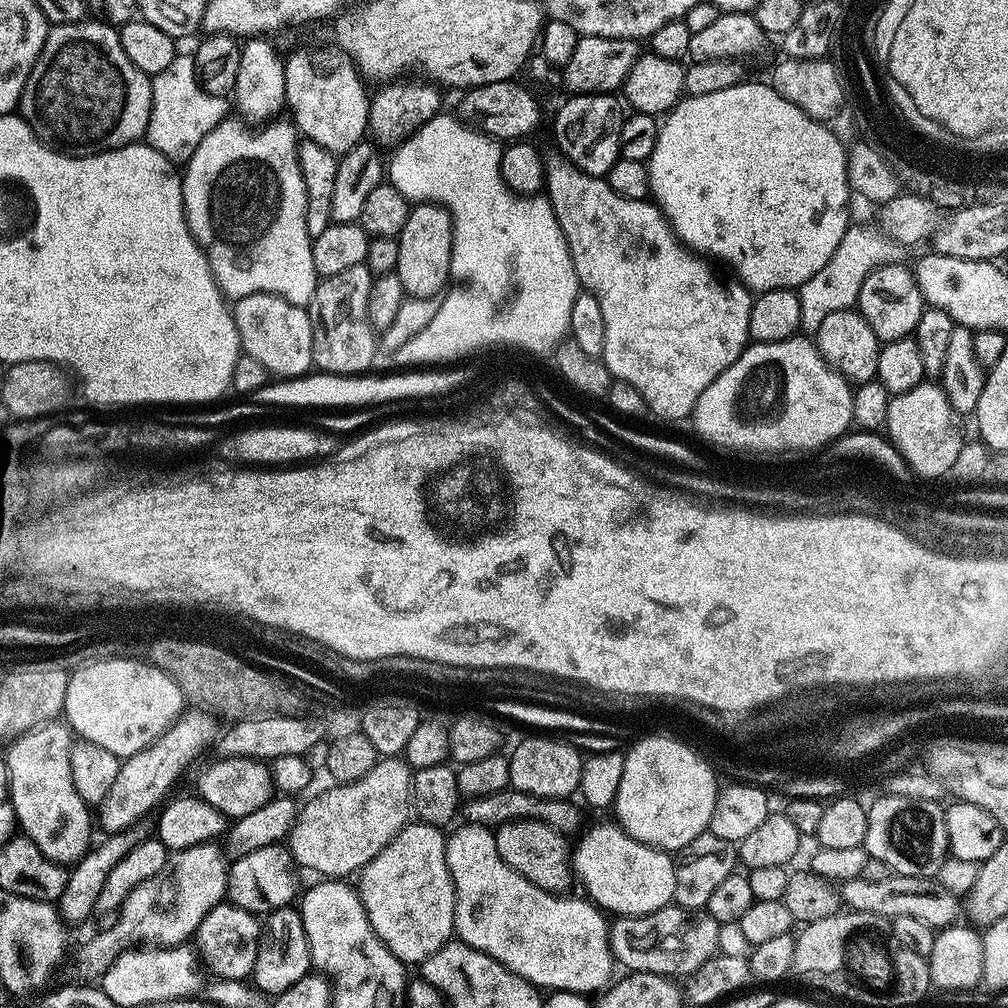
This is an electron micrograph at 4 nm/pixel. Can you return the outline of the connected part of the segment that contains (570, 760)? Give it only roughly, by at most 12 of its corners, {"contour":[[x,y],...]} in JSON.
{"contour":[[552,734],[508,756],[509,785],[544,798],[579,793],[584,756]]}

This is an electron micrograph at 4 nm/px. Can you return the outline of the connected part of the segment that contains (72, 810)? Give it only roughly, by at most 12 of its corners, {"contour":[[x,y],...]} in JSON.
{"contour":[[49,722],[11,741],[19,831],[55,864],[90,850],[70,774],[74,736]]}

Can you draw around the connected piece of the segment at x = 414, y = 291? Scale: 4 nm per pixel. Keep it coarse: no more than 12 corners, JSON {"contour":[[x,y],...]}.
{"contour":[[417,203],[398,239],[405,297],[439,297],[452,275],[452,217]]}

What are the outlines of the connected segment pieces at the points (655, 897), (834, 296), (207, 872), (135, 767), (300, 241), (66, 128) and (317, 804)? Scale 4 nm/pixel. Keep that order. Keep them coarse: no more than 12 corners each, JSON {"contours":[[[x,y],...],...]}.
{"contours":[[[619,823],[579,837],[591,903],[645,916],[673,903],[677,861]],[[849,226],[826,266],[800,285],[801,333],[855,309],[874,270],[905,245]],[[216,842],[172,852],[73,954],[96,982],[123,952],[175,948],[225,899]],[[185,711],[121,763],[98,805],[121,832],[217,739],[215,715]],[[226,118],[182,168],[220,291],[308,306],[298,129]],[[103,19],[66,20],[19,115],[77,156],[137,143],[151,79]],[[407,759],[306,801],[286,837],[320,878],[359,873],[409,823]]]}

